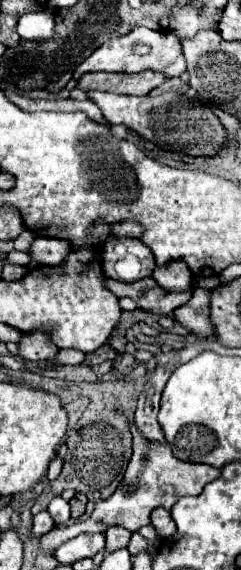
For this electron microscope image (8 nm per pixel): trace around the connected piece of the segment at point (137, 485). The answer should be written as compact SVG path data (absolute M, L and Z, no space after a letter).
M130 423L130 433L132 433L132 457L128 463L128 469L124 473L122 483L116 487L116 491L100 501L92 515L84 521L66 525L66 527L54 527L50 533L40 537L40 551L38 553L54 553L56 547L62 541L68 541L80 533L104 533L112 525L122 525L130 531L138 531L142 525L150 523L150 513L158 507L170 509L180 497L186 495L198 495L206 483L214 481L220 477L220 469L204 463L186 463L174 457L172 449L168 449L166 441L148 441L142 437L142 433Z

